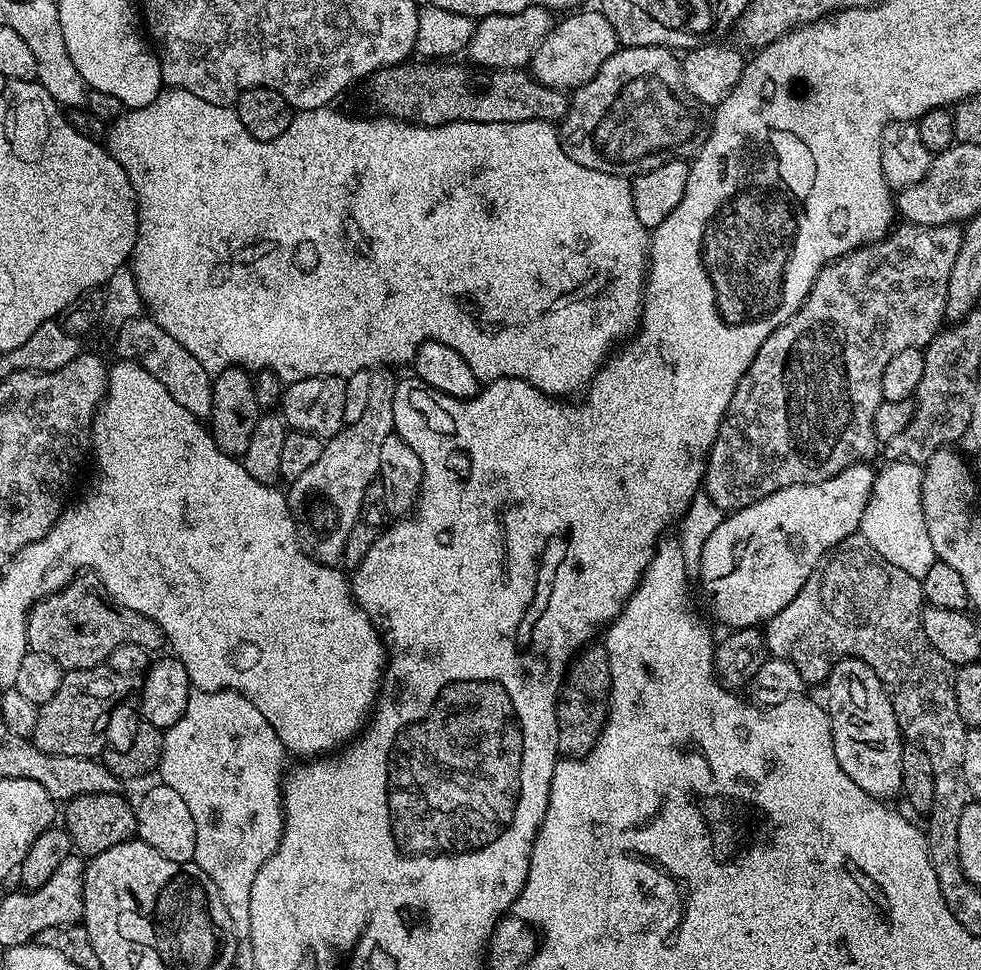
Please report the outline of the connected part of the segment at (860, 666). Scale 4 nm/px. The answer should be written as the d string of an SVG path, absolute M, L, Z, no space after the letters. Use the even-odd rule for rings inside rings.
M846 656L833 663L828 672L827 688L826 707L832 723L834 758L838 758L838 766L842 766L849 778L875 800L895 801L895 796L899 797L902 792L905 741L884 683L869 664L856 656Z

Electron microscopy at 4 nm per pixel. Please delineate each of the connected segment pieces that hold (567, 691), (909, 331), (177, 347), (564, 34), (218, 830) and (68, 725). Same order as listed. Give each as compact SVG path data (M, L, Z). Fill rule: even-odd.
M593 642L572 657L564 682L560 685L560 697L556 700L558 718L558 742L556 751L564 758L588 756L598 742L608 721L608 695L612 689L610 658L603 643Z
M904 222L893 227L891 233L882 240L875 240L863 248L856 248L846 253L840 260L833 260L818 274L810 294L802 302L802 306L791 316L758 350L754 362L742 374L738 386L734 390L734 398L730 398L730 406L720 423L720 429L712 443L712 450L708 453L706 471L702 481L703 491L722 510L745 508L786 486L795 484L817 484L826 478L838 475L852 464L871 461L872 455L878 452L878 441L874 434L874 414L884 400L882 394L882 370L886 370L886 362L898 354L898 350L926 346L941 331L945 323L944 306L946 304L946 286L950 278L950 270L954 266L954 258L964 241L964 233L955 224L913 224Z
M151 318L130 320L115 336L117 357L133 360L135 364L141 364L146 371L154 374L154 378L158 378L158 382L162 382L162 386L170 390L170 398L186 406L190 414L197 418L211 417L213 373L208 372L206 366L202 366L202 362L198 362L198 358L194 358L194 354L190 354L186 346L182 346L182 342L174 342L174 338L170 338L170 334L166 334L166 330L162 330L162 326L158 326Z
M576 10L564 21L557 23L552 31L546 34L546 38L538 46L538 50L532 55L530 71L532 77L539 84L545 84L551 88L561 90L575 90L581 88L598 70L602 70L602 62L610 58L618 50L618 41L614 34L614 26L599 10L584 12Z
M192 691L186 702L186 714L164 732L159 779L170 790L178 790L186 801L194 818L194 863L218 886L218 894L222 894L226 914L230 914L234 934L240 942L247 941L250 934L250 889L254 878L262 870L262 862L278 850L284 833L284 756L286 749L274 726L262 718L262 710L241 692Z
M74 668L65 671L62 686L45 704L39 705L34 742L38 750L55 756L99 757L105 751L104 731L112 707L132 688L133 681L113 668Z

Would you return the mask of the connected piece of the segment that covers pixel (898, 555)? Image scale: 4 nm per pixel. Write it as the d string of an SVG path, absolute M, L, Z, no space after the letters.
M893 460L885 465L884 469L876 472L876 481L866 502L858 532L883 560L898 566L898 570L906 570L906 574L915 580L923 581L930 566L934 566L937 561L922 510L924 470L921 465L909 460Z

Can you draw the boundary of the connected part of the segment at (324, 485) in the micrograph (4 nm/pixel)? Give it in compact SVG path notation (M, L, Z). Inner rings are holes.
M391 371L372 372L370 399L358 422L341 428L337 436L325 443L322 458L318 458L302 478L287 485L288 505L300 529L301 541L319 563L329 566L341 563L346 538L350 538L350 530L354 530L360 518L366 486L379 477L378 453L382 450L382 442L394 434L394 390L398 380L388 372Z

